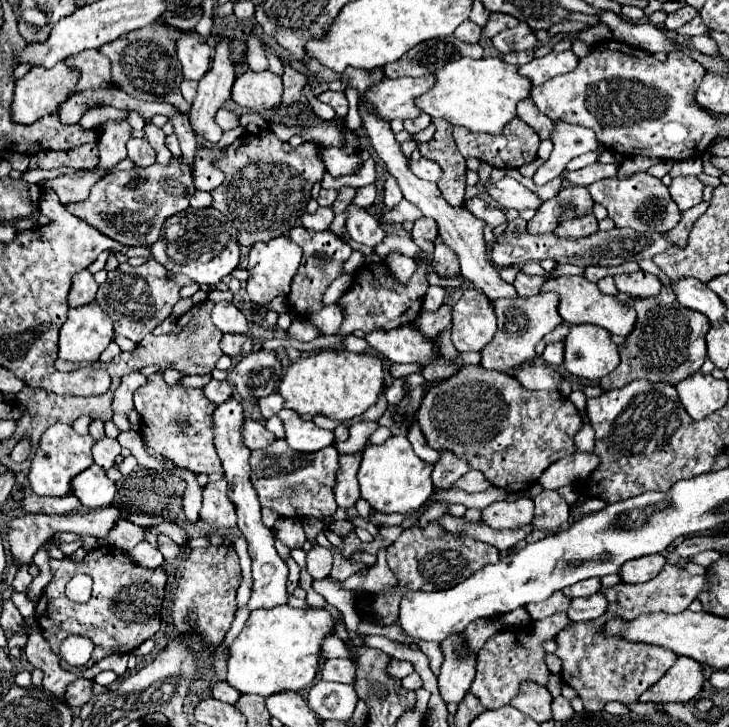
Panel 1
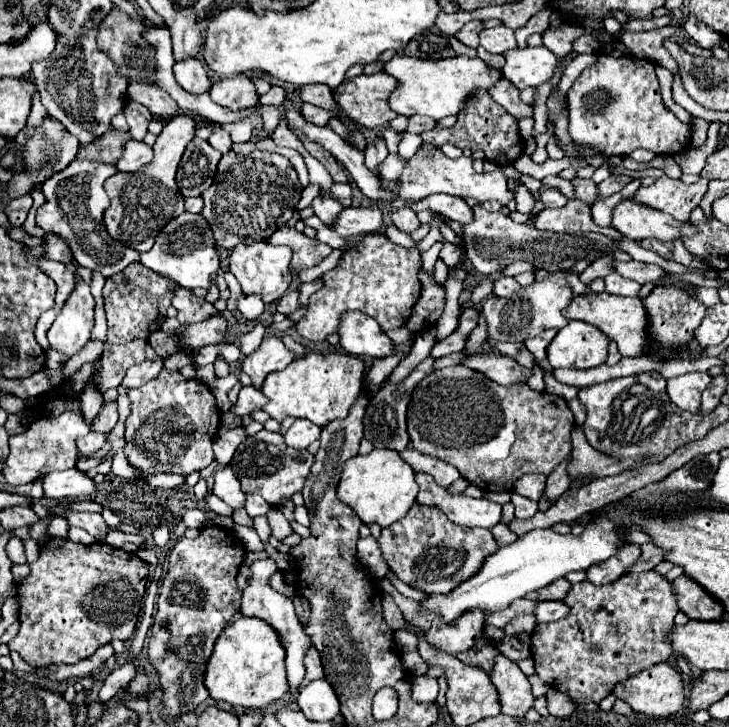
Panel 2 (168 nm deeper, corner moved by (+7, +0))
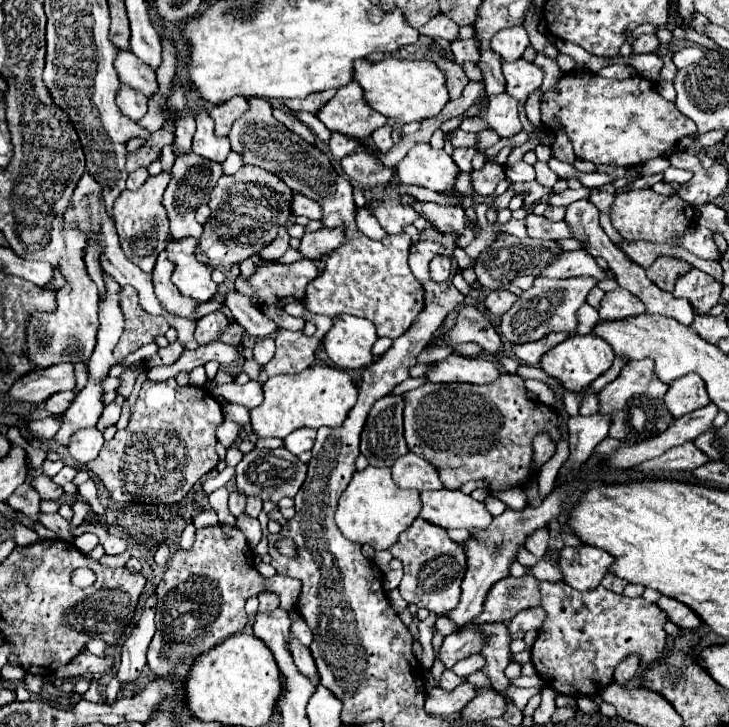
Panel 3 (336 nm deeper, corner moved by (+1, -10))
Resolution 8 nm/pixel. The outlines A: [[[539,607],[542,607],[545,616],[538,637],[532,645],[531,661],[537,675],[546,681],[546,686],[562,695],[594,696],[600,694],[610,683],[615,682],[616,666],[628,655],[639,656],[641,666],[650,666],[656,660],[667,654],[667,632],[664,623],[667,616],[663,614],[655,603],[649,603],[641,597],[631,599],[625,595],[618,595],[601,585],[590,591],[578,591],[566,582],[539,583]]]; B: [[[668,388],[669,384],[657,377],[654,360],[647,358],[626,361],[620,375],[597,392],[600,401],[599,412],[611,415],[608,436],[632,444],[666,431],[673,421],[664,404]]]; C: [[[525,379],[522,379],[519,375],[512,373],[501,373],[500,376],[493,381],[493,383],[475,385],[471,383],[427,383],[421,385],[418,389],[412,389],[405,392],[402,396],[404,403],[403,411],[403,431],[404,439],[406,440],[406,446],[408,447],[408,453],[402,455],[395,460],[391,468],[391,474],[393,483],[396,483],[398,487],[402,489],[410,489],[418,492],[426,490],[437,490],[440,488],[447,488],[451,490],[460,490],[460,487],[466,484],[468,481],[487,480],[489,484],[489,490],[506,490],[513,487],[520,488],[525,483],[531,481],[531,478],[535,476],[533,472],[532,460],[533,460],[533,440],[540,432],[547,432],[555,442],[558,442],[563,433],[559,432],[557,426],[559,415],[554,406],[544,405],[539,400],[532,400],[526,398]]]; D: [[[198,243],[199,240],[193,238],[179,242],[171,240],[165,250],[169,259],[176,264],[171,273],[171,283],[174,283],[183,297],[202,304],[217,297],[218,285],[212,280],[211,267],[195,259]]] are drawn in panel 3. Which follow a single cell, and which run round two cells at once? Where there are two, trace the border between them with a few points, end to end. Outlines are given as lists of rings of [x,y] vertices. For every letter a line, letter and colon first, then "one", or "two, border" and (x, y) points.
A: one
B: one
C: two, border (408, 450), (424, 458), (437, 472), (439, 480), (444, 486)
D: one

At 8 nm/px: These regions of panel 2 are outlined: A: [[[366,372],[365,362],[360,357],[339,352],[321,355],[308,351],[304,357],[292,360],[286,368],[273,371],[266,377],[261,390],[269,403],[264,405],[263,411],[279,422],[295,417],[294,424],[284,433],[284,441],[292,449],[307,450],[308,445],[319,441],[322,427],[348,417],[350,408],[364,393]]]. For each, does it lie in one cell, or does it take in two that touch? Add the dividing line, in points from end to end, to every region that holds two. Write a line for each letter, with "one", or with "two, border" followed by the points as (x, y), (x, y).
A: two, border (296, 418), (307, 418), (321, 427)

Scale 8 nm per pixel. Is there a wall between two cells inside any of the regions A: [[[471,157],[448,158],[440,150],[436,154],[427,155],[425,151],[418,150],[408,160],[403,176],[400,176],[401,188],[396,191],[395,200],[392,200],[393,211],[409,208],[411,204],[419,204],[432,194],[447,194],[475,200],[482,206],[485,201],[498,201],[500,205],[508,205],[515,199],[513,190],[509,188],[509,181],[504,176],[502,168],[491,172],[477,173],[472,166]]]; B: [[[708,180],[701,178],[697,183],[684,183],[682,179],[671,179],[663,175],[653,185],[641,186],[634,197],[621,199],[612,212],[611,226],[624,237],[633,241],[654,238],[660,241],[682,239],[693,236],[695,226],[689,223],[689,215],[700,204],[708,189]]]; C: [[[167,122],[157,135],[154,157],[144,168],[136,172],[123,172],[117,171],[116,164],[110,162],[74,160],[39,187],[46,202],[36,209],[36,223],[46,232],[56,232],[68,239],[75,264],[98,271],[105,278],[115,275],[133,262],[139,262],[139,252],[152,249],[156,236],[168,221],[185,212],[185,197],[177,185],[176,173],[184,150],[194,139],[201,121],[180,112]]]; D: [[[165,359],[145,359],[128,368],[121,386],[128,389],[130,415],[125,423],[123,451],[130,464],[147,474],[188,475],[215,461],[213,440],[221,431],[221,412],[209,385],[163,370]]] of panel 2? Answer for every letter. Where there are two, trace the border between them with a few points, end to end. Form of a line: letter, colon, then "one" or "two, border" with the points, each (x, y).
A: one
B: two, border (632, 197), (663, 212), (668, 212), (678, 220), (688, 223)
C: two, border (117, 172), (103, 183), (110, 201), (102, 213), (103, 227), (115, 240), (139, 251)
D: two, border (162, 370), (145, 383), (128, 389)

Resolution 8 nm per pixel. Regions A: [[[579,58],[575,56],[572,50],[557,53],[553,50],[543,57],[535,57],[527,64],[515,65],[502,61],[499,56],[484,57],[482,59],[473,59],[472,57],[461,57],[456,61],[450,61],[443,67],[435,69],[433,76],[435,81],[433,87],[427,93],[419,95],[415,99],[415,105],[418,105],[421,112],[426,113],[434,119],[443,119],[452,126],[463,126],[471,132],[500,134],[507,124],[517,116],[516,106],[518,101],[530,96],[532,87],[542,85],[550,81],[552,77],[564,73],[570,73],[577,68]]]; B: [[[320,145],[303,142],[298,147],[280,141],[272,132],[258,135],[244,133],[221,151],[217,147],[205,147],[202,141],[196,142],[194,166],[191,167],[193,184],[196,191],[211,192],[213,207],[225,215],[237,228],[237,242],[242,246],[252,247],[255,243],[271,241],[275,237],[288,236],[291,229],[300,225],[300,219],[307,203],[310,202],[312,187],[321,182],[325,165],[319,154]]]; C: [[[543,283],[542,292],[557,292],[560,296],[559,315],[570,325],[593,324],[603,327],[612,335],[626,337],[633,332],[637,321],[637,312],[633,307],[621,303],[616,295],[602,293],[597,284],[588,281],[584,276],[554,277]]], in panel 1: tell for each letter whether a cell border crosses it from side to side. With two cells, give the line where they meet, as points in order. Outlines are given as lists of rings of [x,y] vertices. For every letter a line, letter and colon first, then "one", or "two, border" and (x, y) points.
A: two, border (520, 66), (517, 71), (525, 76), (532, 86)
B: two, border (224, 150), (223, 155), (215, 163), (223, 173), (224, 179), (211, 192)
C: one

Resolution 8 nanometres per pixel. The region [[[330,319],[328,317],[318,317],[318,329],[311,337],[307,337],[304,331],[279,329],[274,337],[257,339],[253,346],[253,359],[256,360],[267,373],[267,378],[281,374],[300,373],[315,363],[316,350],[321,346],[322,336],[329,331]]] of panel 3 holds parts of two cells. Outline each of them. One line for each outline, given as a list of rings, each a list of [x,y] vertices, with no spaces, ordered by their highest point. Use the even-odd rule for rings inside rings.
[[[318,317],[318,329],[311,337],[307,337],[302,330],[279,329],[274,336],[274,358],[262,367],[267,373],[267,378],[300,373],[312,366],[315,363],[316,350],[321,346],[322,336],[329,331],[329,327],[328,317]]]
[[[266,337],[264,339],[257,339],[257,342],[252,348],[253,350],[253,359],[256,360],[261,367],[264,367],[265,364],[269,363],[276,351],[276,341],[274,337]]]

